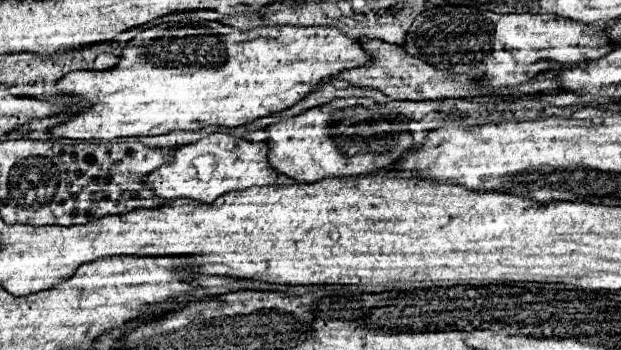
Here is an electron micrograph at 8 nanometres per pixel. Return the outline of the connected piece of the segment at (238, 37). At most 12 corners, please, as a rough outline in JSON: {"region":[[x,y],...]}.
{"region":[[178,26],[54,86],[56,138],[236,128],[368,62],[336,28]]}

